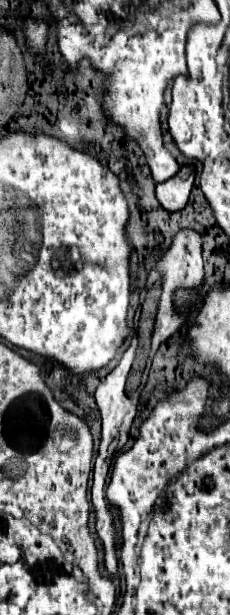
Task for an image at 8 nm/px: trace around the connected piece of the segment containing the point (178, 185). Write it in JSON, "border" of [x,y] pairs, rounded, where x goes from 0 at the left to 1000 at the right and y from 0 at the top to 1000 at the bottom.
{"border":[[[791,270],[765,286],[678,302],[678,322],[730,345],[774,345],[817,332],[817,319],[843,296],[843,273]]]}

